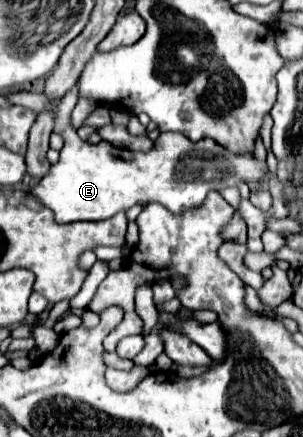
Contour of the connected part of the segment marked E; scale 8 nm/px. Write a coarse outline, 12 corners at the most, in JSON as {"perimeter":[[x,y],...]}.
{"perimeter":[[54,104],[60,160],[32,194],[60,224],[134,204],[178,214],[268,174],[254,152],[162,132],[148,152],[80,140]]}

